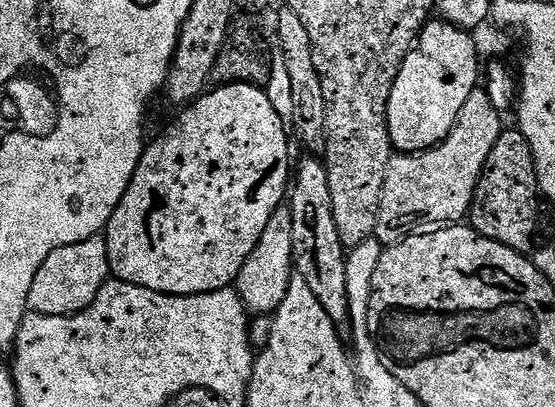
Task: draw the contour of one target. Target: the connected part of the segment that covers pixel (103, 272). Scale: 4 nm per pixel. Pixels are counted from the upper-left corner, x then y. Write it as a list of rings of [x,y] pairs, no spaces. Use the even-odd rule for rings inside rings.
[[[102,235],[89,238],[85,242],[61,246],[57,250],[53,250],[53,254],[49,254],[49,258],[45,258],[45,262],[41,262],[41,270],[37,270],[37,278],[33,278],[33,286],[29,286],[27,307],[37,314],[49,314],[50,316],[72,316],[78,312],[84,312],[93,302],[93,298],[97,298],[101,286],[107,283],[110,276],[107,241]]]

